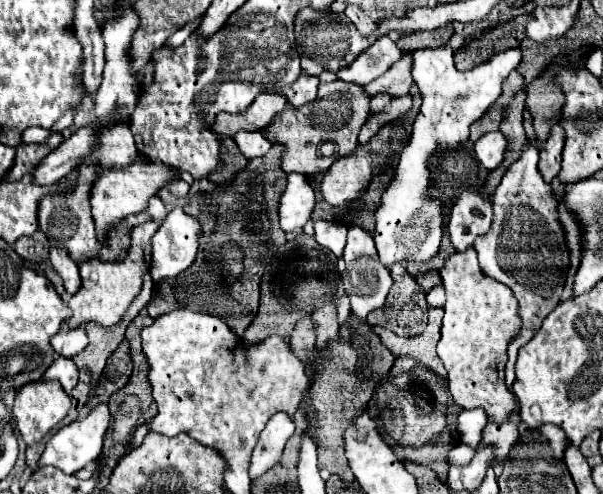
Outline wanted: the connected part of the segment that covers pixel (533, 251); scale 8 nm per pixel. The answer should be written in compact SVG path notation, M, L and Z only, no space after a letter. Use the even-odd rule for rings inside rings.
M526 139L524 147L520 151L520 157L506 169L506 173L502 177L502 183L494 191L494 197L492 197L492 201L494 201L492 227L484 237L478 237L476 243L474 243L474 249L478 253L482 271L486 275L498 279L500 283L508 285L514 291L514 295L518 297L518 301L520 301L520 311L518 313L522 315L524 327L522 327L522 333L510 343L510 353L508 353L510 359L508 359L508 365L506 365L506 383L508 383L508 387L512 387L512 383L514 383L514 363L516 363L518 349L530 337L534 337L534 333L538 331L538 327L542 325L546 315L550 311L554 311L554 307L560 303L560 295L562 295L562 289L564 289L564 283L566 283L568 263L570 263L568 261L570 259L570 251L568 251L568 243L566 243L566 233L564 233L562 223L558 219L558 199L554 195L552 185L548 185L542 179L542 175L538 173L538 167L536 167L538 165L538 153L540 153L538 141Z

